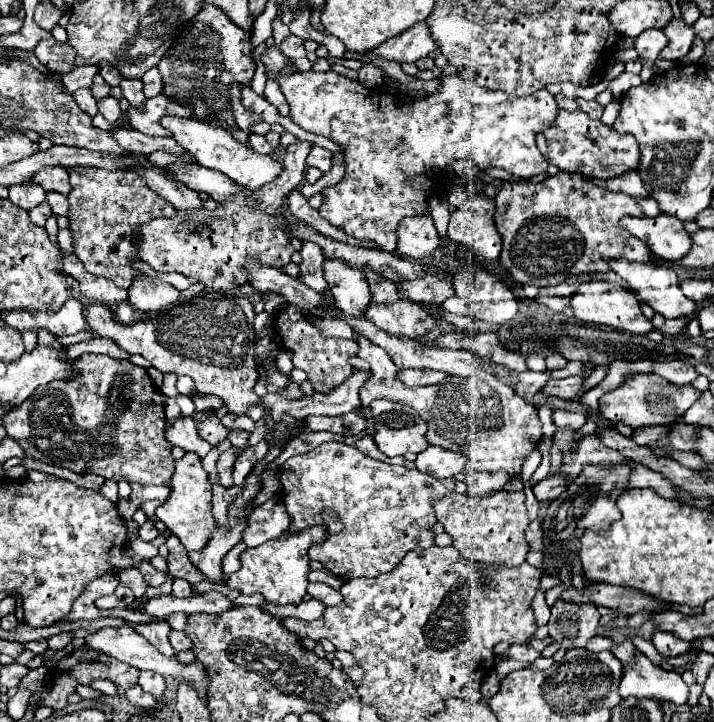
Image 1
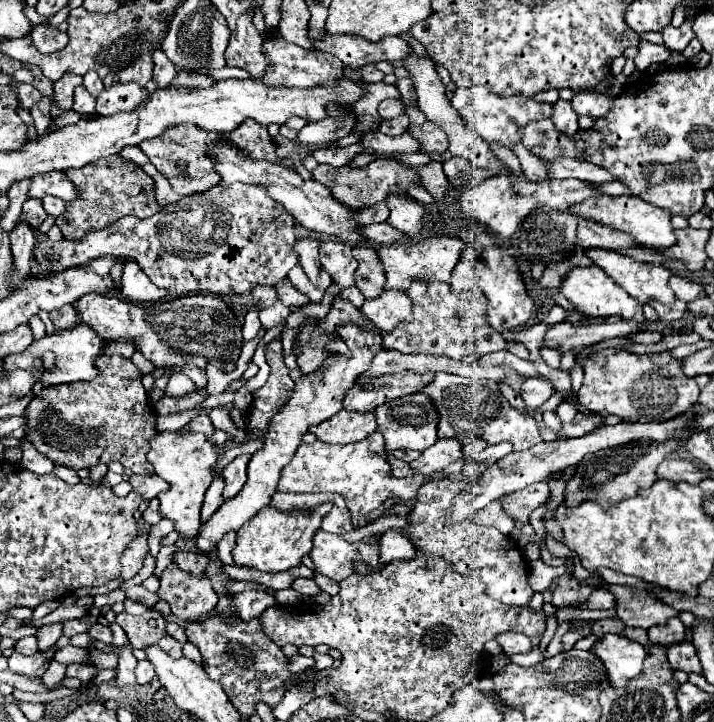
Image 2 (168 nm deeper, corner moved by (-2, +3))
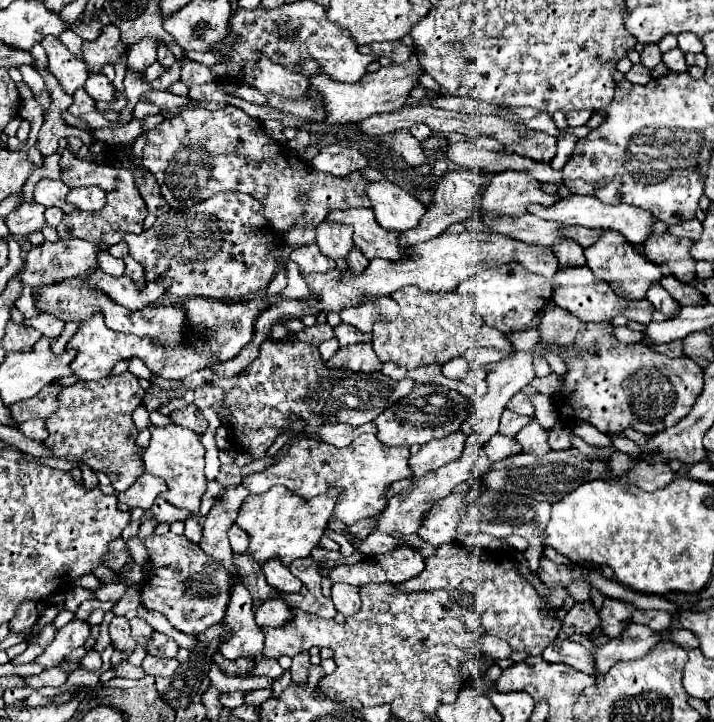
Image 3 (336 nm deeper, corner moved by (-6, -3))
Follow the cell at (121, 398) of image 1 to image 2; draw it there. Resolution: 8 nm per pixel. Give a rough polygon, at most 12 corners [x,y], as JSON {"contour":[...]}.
{"contour":[[133,360],[43,388],[25,438],[73,470],[153,474],[157,412]]}

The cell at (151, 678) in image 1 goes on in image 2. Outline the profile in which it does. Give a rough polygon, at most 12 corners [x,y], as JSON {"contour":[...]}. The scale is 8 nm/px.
{"contour":[[149,660],[137,664],[139,684],[149,684],[157,676]]}

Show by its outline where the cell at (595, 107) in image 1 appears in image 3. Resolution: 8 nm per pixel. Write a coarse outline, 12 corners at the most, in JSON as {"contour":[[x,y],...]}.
{"contour":[[587,110],[567,112],[569,126],[583,126],[591,118]]}

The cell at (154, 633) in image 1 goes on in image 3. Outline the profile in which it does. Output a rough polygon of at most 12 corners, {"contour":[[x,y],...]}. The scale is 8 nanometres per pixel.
{"contour":[[131,618],[131,636],[147,646],[155,630],[143,618]]}

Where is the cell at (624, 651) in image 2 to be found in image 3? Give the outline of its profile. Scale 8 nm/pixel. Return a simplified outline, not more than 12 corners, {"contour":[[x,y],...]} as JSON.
{"contour":[[579,634],[553,640],[543,660],[597,676],[591,642]]}

